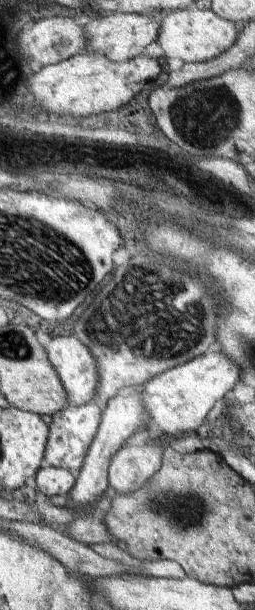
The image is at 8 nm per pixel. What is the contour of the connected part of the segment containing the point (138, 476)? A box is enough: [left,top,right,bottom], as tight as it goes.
[107,439,166,495]

